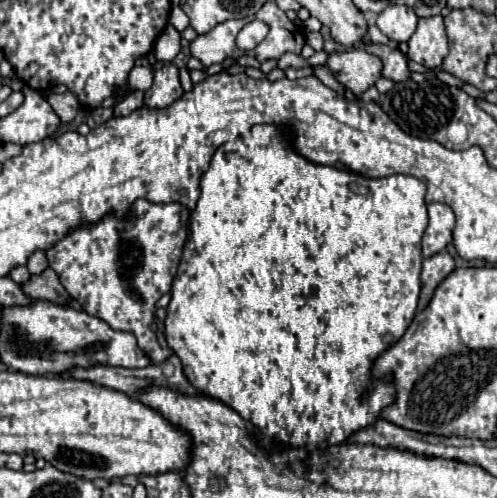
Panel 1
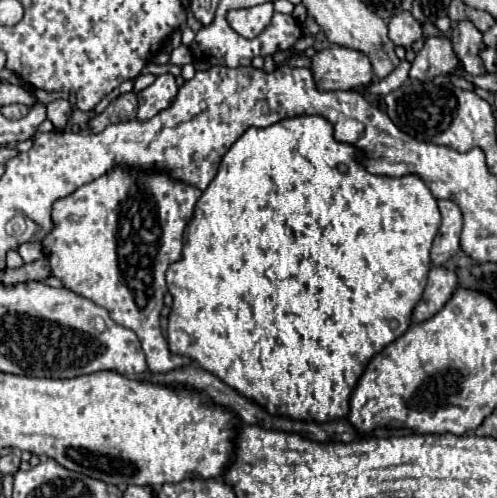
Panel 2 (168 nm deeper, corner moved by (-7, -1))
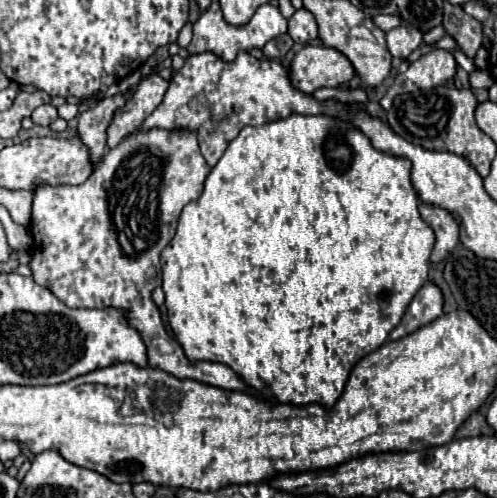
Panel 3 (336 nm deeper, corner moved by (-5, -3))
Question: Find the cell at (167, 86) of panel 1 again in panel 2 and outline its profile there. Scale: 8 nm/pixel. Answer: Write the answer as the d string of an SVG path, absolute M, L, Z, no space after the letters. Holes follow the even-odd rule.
M161 74L155 78L155 82L151 86L147 86L145 90L139 92L139 112L137 118L139 120L149 120L155 114L159 114L161 110L169 108L177 96L179 88L175 82L173 74Z

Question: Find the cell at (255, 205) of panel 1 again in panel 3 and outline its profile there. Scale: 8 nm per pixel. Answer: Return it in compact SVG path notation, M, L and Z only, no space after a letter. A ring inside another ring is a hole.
M291 114L283 120L267 122L257 128L245 126L239 136L227 146L221 160L211 168L209 176L205 178L201 198L183 208L177 232L167 248L161 252L161 288L165 292L167 318L177 342L185 350L185 356L191 362L209 360L227 364L237 374L241 374L241 378L245 378L245 382L259 394L269 394L279 402L289 402L297 406L313 402L331 408L343 394L345 382L355 362L359 362L365 354L379 348L387 340L389 332L399 324L405 308L417 294L417 290L427 282L429 254L435 236L433 230L429 230L429 226L419 216L419 200L409 176L409 160L381 154L371 146L371 140L349 120L327 114Z

